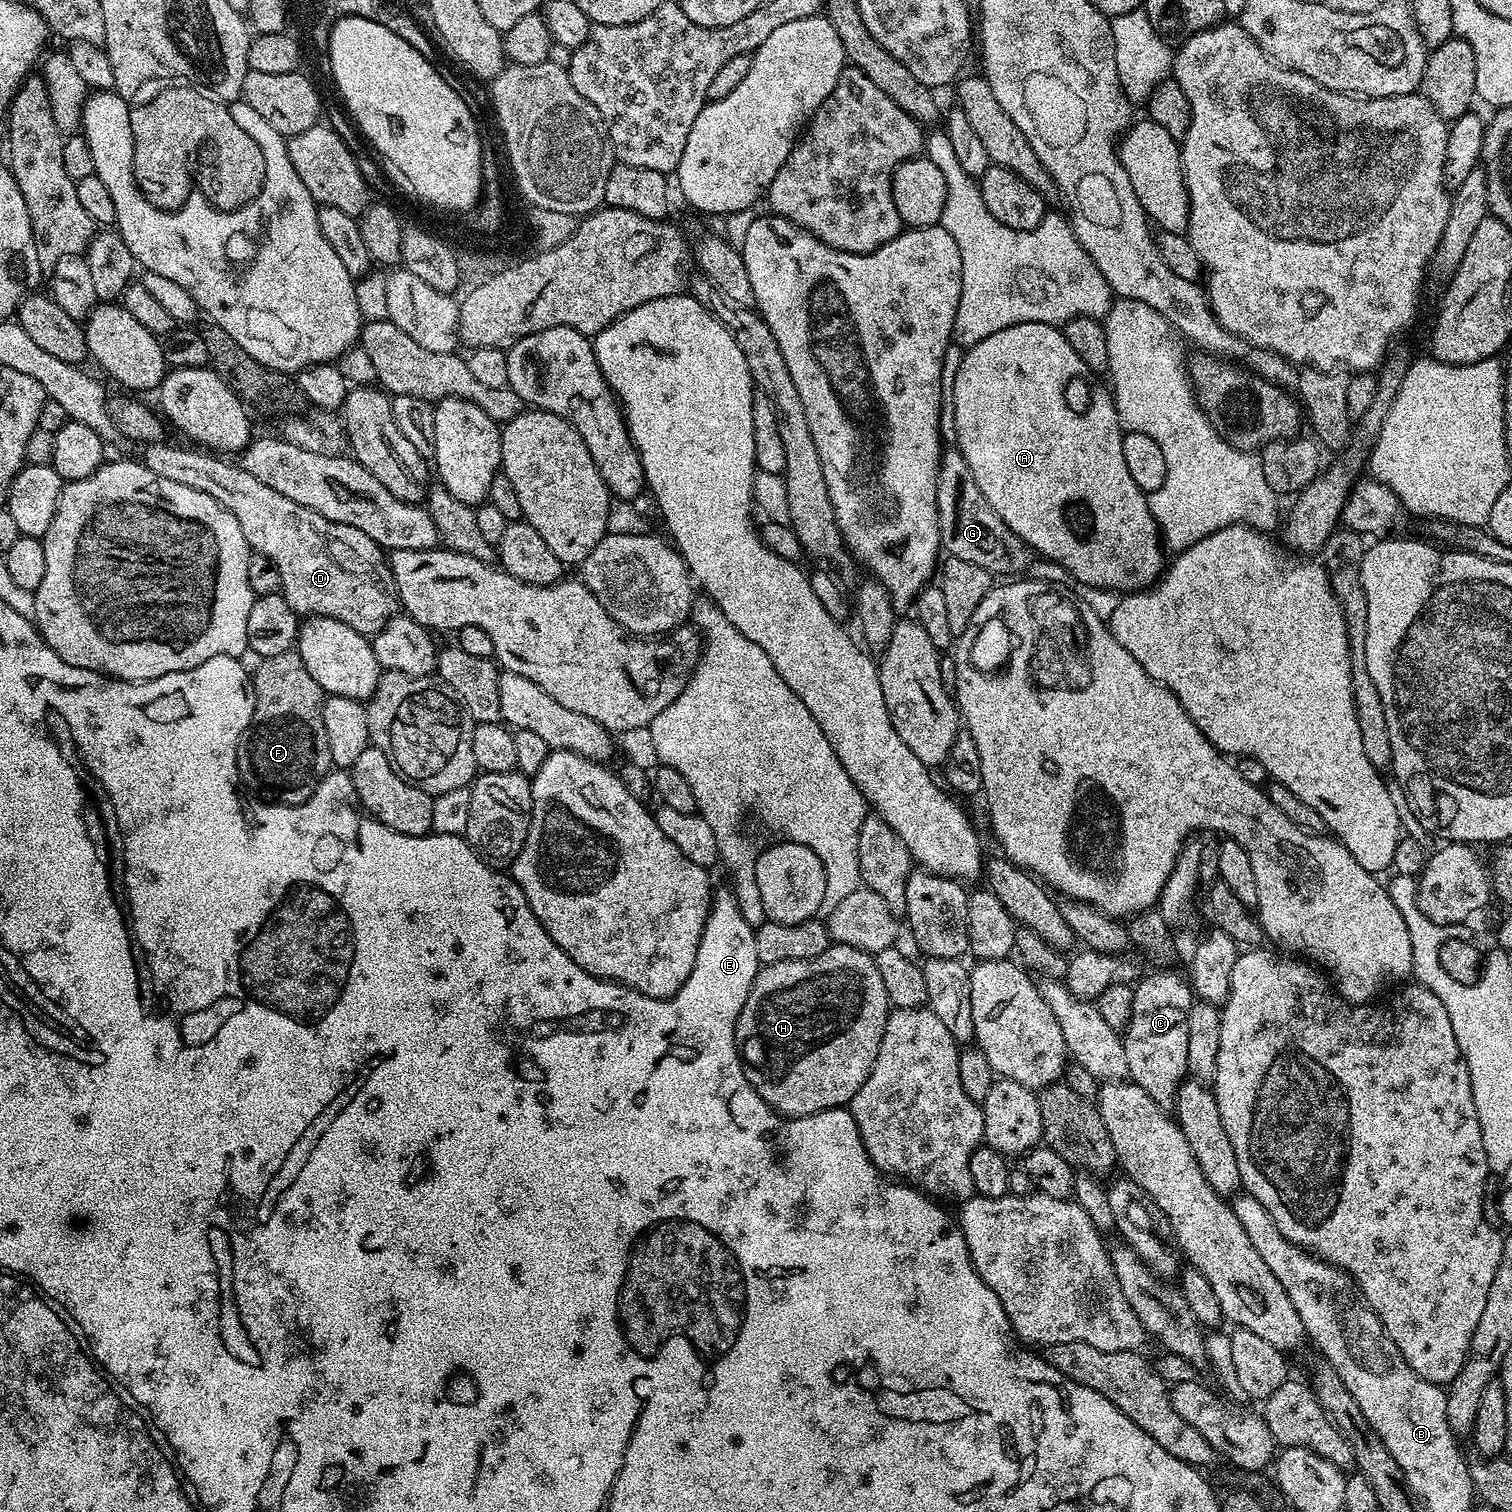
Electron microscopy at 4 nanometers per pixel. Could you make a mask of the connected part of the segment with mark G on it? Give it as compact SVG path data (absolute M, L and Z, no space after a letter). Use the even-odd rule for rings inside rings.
M952 446L949 452L947 449L940 458L940 469L936 479L936 513L940 527L940 546L948 556L962 558L962 562L974 562L974 566L982 566L982 570L991 572L996 578L1012 578L1029 571L1034 560L1032 549L1026 542L1022 542L1022 538L1018 538L1018 534L1014 534L1014 530L1010 530L1010 526L1006 526L1006 522L1002 522L1002 518L998 518L994 506L986 502L982 490L978 490L978 482L974 482L974 474L970 474L966 458L956 446Z

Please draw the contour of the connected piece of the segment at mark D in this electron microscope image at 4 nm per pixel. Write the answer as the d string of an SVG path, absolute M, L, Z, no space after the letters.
M161 442L149 444L143 449L142 462L154 474L162 474L162 478L170 478L170 482L182 482L182 486L194 486L194 490L202 490L202 494L210 494L234 518L238 518L238 526L242 526L242 534L246 538L252 552L262 554L274 562L280 575L280 592L289 606L301 617L329 616L338 622L346 622L354 630L358 630L369 638L381 632L386 622L398 612L396 583L392 580L392 569L389 568L385 549L379 548L370 538L370 534L362 534L349 524L339 524L330 518L322 518L314 510L306 506L298 506L298 502L290 502L290 498L282 498L278 490L270 490L254 478L254 474L246 474L246 470L235 463L227 464L227 459L216 454L209 454L195 447L179 448L176 444Z

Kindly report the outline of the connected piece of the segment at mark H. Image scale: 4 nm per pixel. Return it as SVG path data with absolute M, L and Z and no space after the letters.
M833 943L822 954L818 954L818 958L763 965L757 971L750 994L740 1011L740 1017L736 1019L736 1042L740 1049L740 1058L745 1067L746 1078L752 1083L758 1095L772 1107L772 1111L784 1118L813 1116L831 1108L851 1105L854 1094L858 1094L862 1082L866 1082L866 1078L870 1078L870 1070L878 1058L878 1046L882 1046L882 1034L886 1030L889 1011L886 985L882 983L882 974L878 974L876 958L871 952L863 952L854 946Z

